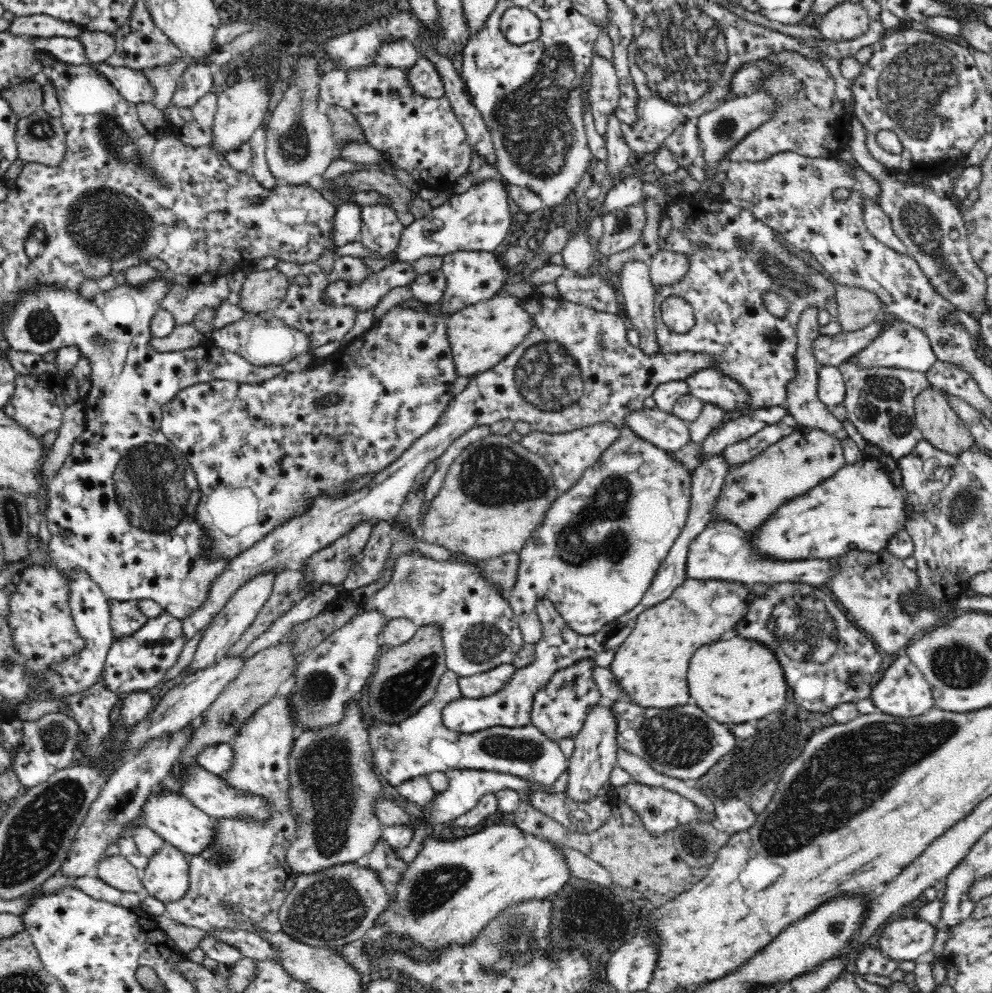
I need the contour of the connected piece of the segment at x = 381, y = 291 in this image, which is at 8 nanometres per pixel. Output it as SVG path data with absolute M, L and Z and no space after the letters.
M398 261L365 278L359 285L338 281L328 285L325 296L337 304L349 304L358 310L374 306L393 288L406 286L414 280L414 269L410 263Z

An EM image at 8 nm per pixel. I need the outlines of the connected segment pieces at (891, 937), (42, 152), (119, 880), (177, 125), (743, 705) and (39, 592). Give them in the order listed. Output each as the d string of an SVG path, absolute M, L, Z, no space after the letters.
M920 918L892 920L878 938L878 948L892 960L920 960L930 955L937 929Z
M42 107L38 108L17 123L17 158L25 163L58 166L66 152L65 136L61 118L51 118Z
M118 853L101 860L98 877L115 889L127 893L137 893L144 886L140 871Z
M208 93L190 108L178 108L172 104L165 108L164 115L170 119L174 135L182 144L193 149L210 145L217 100L216 94Z
M730 638L696 650L688 670L690 696L710 718L722 724L760 720L786 704L786 678L774 652L746 638Z
M28 567L21 574L20 584L10 600L9 625L13 628L13 643L20 654L24 655L25 670L33 676L42 676L56 662L66 660L82 650L84 639L74 628L70 614L69 591L66 577L56 567Z

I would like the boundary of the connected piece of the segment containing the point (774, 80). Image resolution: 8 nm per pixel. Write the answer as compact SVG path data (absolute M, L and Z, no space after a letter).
M784 51L769 54L766 59L785 68L763 84L763 90L780 102L775 112L776 118L742 138L718 164L714 164L714 168L703 158L705 172L716 174L733 162L760 162L785 152L810 158L837 158L843 149L848 148L849 119L836 96L835 78L822 61Z

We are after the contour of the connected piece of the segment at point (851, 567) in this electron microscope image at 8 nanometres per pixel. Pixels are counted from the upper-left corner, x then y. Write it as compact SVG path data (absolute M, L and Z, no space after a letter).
M882 549L878 552L866 552L860 550L850 550L837 558L830 559L832 567L834 567L834 576L830 576L824 585L834 599L838 602L839 606L846 611L846 616L852 618L852 623L864 632L872 640L878 638L878 646L892 654L898 652L904 646L910 644L919 636L923 635L928 628L932 628L938 622L938 613L932 607L922 607L916 617L910 617L902 607L900 607L901 598L903 595L906 597L916 597L921 594L920 587L918 587L918 577L915 571L909 569L901 558L896 558L890 551Z

